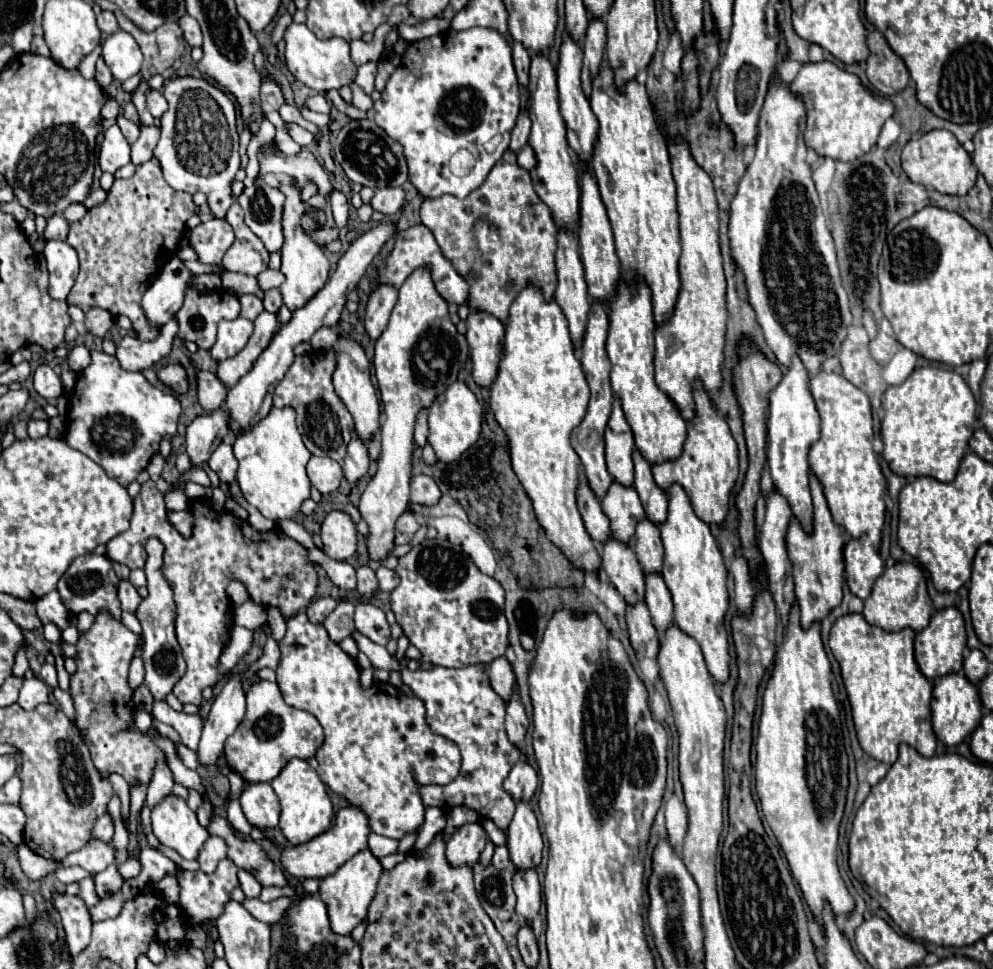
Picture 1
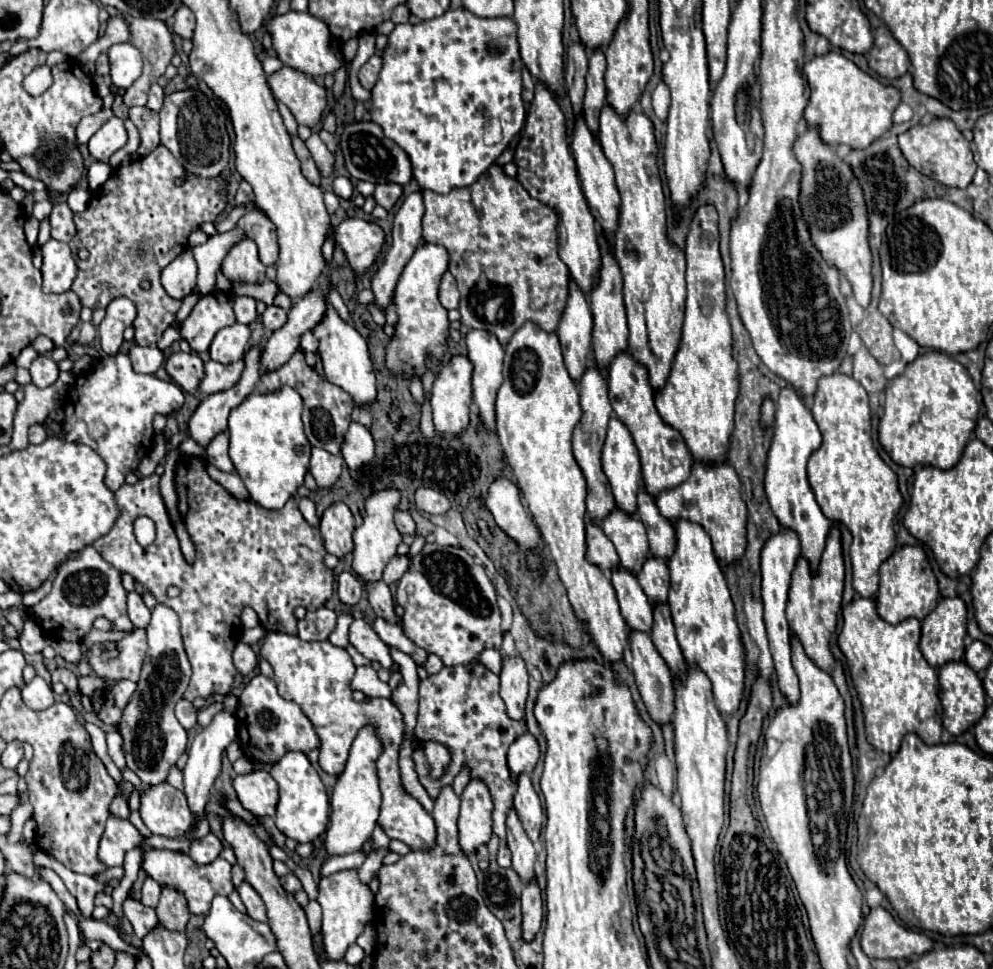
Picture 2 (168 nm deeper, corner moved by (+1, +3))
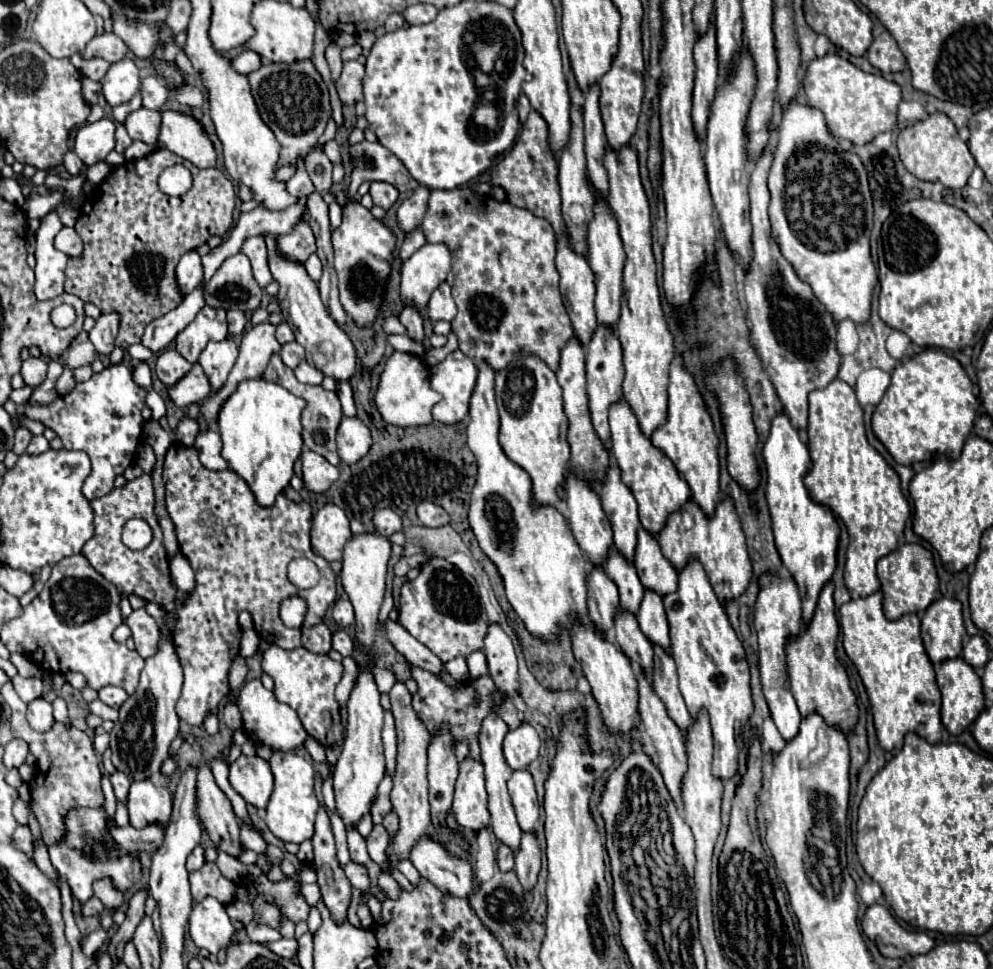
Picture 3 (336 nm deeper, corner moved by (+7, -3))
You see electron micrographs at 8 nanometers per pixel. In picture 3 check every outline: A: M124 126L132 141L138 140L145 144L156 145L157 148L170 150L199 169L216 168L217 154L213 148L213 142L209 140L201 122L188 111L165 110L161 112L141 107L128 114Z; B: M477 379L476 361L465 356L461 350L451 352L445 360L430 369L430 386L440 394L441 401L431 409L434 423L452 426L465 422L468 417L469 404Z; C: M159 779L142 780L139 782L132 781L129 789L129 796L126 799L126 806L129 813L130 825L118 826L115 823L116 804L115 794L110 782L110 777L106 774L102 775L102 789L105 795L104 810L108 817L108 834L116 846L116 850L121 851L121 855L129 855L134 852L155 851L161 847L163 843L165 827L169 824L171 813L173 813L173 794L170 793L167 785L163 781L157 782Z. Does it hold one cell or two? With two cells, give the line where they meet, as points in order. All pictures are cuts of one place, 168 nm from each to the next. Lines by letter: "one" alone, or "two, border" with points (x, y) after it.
A: two, border (160, 111), (158, 128), (156, 145)
B: one
C: two, border (129, 825), (140, 828), (151, 823), (159, 823), (164, 827)

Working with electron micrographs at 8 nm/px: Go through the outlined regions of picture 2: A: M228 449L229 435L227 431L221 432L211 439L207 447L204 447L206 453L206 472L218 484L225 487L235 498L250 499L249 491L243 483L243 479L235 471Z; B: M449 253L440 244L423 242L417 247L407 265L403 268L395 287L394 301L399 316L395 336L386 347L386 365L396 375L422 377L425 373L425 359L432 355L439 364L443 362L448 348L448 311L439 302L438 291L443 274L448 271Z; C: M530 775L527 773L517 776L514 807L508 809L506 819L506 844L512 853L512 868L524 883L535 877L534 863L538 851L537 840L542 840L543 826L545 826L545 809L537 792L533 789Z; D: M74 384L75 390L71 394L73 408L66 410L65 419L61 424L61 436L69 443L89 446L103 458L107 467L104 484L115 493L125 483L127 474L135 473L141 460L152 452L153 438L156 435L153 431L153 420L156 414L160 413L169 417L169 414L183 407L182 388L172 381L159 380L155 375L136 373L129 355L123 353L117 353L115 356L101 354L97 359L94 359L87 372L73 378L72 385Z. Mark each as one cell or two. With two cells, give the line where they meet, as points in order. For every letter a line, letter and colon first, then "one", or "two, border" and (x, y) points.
A: two, border (206, 463), (208, 462), (222, 471), (234, 471)
B: one
C: two, border (514, 806), (526, 835), (535, 845)
D: one

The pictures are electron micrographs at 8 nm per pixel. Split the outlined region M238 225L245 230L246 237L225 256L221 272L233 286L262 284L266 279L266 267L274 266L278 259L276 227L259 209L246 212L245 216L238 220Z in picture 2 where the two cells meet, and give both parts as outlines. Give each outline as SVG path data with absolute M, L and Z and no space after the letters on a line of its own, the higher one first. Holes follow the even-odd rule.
M259 209L246 212L238 220L238 225L243 228L246 238L253 240L258 248L259 260L265 267L274 266L278 259L279 244L277 242L276 227L267 216Z
M246 237L231 248L220 269L233 286L262 284L266 279L266 267L259 260L258 248Z

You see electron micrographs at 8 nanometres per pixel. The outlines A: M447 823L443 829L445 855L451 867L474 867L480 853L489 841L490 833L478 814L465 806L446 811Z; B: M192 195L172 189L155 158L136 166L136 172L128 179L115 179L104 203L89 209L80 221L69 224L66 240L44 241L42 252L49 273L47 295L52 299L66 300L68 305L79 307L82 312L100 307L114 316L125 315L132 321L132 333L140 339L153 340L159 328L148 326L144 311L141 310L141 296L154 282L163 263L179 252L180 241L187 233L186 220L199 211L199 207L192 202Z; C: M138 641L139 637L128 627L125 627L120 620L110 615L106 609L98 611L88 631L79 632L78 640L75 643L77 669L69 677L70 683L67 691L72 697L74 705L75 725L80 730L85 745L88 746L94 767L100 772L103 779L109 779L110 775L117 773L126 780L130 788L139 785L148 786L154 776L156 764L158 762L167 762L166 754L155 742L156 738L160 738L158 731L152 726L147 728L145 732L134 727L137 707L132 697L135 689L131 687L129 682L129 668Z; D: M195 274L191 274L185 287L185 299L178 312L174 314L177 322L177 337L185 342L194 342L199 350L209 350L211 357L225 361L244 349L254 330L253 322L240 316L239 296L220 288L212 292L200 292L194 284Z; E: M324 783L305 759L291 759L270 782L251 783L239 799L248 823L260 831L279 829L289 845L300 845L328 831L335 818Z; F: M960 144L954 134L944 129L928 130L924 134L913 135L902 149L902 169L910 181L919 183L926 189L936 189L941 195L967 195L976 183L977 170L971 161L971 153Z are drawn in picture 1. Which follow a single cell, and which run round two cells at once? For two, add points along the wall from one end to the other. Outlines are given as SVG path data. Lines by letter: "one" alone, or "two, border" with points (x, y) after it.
A: two, border (479, 822), (474, 821), (460, 826), (445, 842)
B: two, border (65, 241), (73, 248), (78, 258), (78, 272), (66, 299)
C: one
D: two, border (239, 316), (231, 319), (223, 318), (216, 325), (216, 340), (210, 349)
E: two, border (270, 782), (269, 784), (280, 806), (278, 828)
F: one

